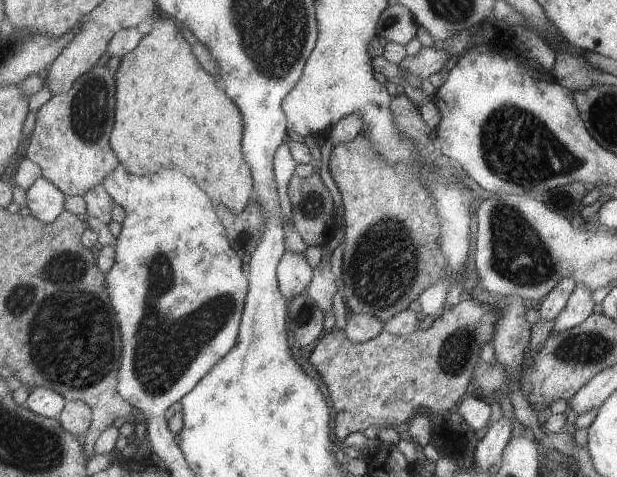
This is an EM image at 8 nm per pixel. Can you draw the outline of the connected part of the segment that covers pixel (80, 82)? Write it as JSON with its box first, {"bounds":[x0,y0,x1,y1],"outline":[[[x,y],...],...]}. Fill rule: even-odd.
{"bounds":[26,66,122,197],"outline":[[[94,66],[79,77],[70,91],[54,96],[40,109],[35,128],[30,135],[26,157],[35,161],[43,169],[43,177],[48,178],[68,196],[85,197],[93,187],[105,181],[118,166],[122,166],[118,154],[111,144],[113,129],[117,123],[117,79],[106,66]]]}

